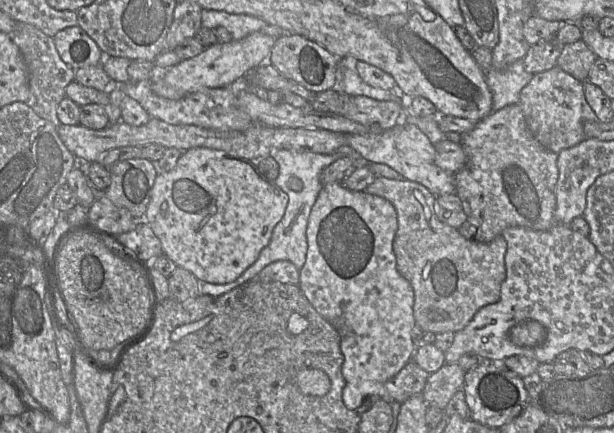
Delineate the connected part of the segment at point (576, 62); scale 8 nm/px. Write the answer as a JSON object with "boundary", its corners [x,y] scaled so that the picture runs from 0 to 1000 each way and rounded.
{"boundary":[[[945,90],[917,106],[907,136],[907,152],[945,187],[956,187],[964,150],[972,129]]]}

